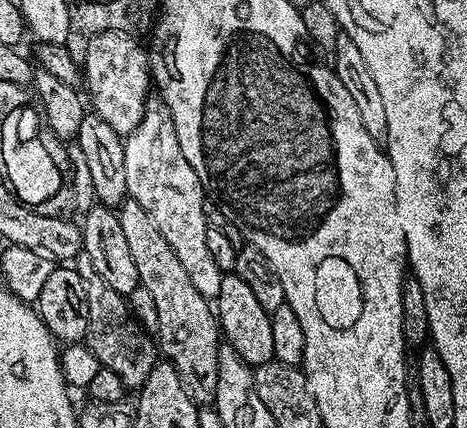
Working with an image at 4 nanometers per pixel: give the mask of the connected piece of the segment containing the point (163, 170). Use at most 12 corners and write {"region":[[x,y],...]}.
{"region":[[148,106],[123,149],[128,197],[151,215],[198,293],[225,273],[169,110]]}

